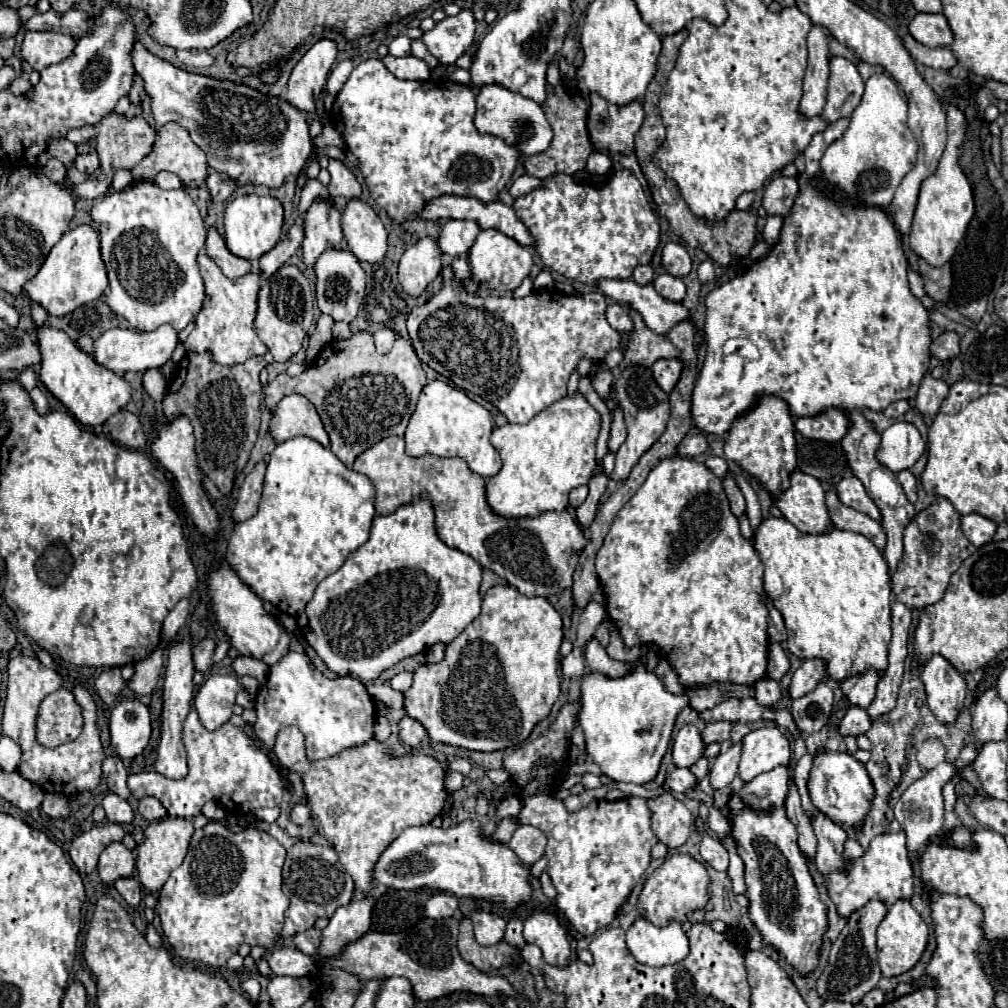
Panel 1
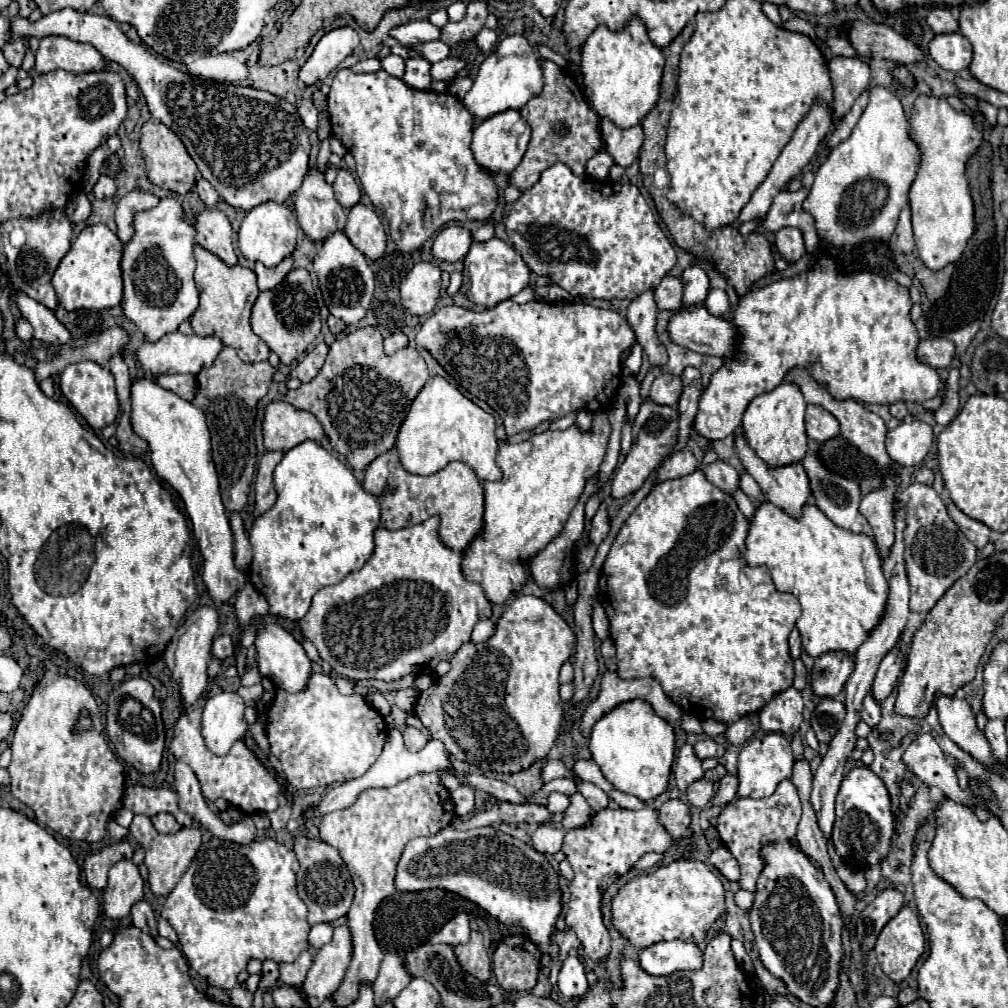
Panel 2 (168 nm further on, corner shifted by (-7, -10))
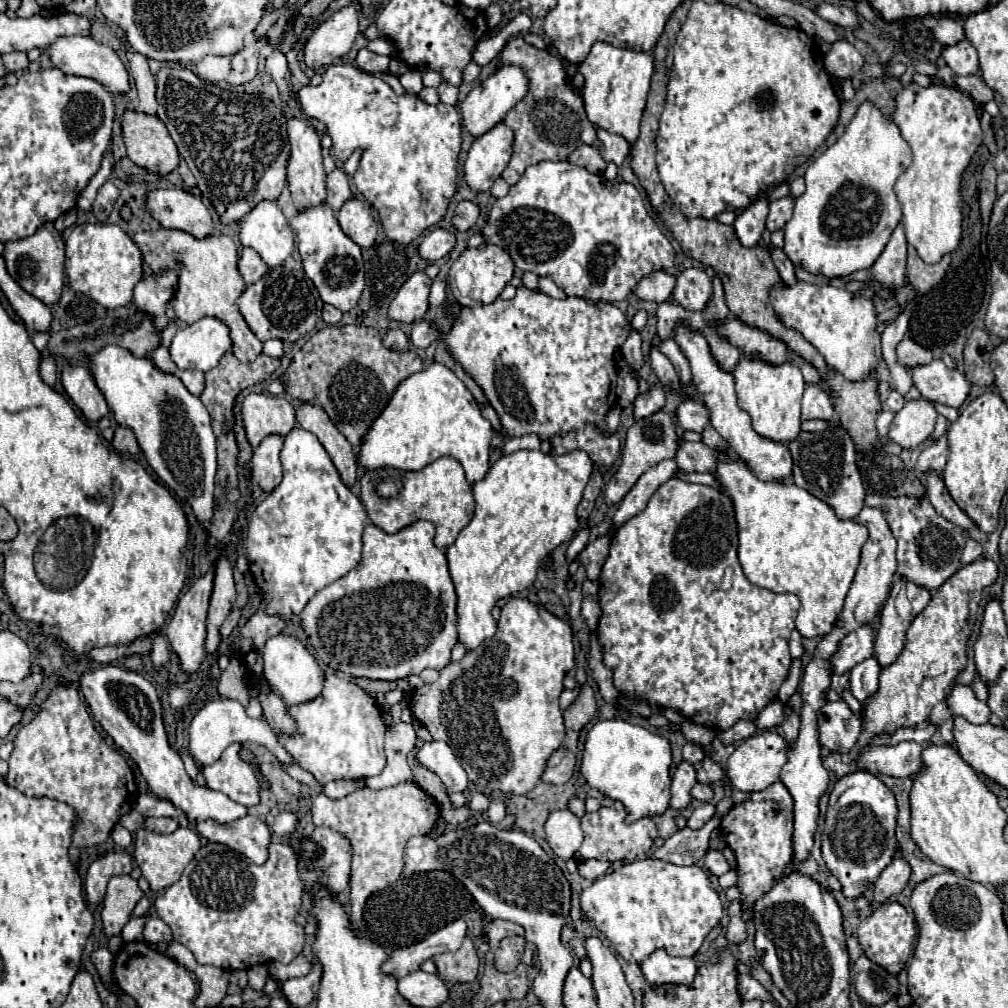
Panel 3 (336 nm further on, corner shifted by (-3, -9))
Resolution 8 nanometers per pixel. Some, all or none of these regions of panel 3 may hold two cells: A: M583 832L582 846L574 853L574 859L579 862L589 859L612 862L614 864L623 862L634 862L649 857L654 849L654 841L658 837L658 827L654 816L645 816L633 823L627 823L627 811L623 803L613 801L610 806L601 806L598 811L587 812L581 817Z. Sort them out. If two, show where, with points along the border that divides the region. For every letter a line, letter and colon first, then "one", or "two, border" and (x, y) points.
A: one

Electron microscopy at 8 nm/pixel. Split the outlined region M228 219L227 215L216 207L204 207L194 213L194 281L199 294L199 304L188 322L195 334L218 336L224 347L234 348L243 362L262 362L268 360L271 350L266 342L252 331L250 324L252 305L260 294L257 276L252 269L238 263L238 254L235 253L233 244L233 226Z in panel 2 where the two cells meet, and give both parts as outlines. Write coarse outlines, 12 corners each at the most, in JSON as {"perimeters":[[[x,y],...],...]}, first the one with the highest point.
{"perimeters":[[[216,207],[194,213],[195,245],[229,267],[239,261],[233,229]],[[194,245],[193,333],[243,362],[271,350],[252,331],[256,273]]]}

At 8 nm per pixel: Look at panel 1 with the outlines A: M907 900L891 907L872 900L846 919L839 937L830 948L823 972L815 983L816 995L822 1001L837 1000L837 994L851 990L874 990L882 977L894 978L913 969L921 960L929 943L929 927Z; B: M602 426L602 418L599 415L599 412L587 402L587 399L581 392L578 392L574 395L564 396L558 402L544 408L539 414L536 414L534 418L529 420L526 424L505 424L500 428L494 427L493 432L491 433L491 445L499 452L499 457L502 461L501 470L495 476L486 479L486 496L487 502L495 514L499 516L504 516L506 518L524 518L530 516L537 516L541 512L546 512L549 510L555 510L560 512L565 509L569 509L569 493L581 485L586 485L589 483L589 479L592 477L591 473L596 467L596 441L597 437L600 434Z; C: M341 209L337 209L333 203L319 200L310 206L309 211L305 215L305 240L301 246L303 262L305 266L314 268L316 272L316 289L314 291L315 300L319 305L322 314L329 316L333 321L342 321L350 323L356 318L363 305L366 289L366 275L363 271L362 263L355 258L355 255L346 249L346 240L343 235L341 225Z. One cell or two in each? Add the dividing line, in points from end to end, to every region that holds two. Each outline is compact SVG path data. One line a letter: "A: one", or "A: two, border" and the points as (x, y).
A: two, border (888, 907), (875, 933), (876, 956), (882, 976)
B: one
C: two, border (345, 249), (325, 249), (318, 256), (314, 267)

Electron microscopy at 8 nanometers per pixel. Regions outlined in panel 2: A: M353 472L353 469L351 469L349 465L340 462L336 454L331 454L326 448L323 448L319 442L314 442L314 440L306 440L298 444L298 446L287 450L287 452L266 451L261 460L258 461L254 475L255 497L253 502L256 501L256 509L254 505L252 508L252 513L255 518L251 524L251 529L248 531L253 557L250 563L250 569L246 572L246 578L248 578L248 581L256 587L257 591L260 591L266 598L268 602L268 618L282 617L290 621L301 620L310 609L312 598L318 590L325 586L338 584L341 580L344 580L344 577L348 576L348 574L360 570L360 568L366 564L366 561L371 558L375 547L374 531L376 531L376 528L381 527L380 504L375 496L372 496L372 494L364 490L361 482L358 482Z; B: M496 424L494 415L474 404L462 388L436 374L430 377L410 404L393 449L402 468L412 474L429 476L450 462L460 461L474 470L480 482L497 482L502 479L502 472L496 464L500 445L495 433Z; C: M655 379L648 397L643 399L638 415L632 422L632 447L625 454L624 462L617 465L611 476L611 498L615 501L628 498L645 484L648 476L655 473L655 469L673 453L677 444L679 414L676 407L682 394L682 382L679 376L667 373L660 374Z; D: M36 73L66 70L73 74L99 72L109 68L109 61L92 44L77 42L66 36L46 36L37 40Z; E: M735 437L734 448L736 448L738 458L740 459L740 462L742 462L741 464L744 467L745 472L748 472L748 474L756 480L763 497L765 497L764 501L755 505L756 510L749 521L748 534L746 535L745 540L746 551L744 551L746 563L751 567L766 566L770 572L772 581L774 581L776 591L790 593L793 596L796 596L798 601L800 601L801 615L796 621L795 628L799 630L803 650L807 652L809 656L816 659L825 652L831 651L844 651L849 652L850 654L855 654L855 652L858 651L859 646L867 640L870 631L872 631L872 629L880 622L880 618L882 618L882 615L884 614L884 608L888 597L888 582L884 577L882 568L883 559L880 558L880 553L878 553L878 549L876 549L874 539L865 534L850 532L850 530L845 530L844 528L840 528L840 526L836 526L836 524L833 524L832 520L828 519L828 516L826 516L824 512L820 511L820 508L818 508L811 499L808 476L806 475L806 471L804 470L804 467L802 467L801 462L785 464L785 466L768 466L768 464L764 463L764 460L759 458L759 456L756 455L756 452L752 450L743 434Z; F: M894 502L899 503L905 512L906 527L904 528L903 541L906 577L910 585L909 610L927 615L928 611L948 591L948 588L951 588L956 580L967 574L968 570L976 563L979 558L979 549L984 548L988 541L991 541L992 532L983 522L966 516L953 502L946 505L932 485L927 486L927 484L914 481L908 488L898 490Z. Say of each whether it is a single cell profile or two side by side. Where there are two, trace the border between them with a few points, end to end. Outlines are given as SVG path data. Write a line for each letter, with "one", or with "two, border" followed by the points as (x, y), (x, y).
A: two, border (285, 452), (272, 474), (276, 493), (275, 501), (266, 511), (255, 517)
B: one
C: two, border (648, 397), (655, 403), (675, 408)
D: one
E: two, border (765, 500), (771, 501), (792, 516), (797, 516), (801, 508), (808, 501), (811, 501)
F: two, border (947, 505), (946, 510), (949, 517), (978, 549)

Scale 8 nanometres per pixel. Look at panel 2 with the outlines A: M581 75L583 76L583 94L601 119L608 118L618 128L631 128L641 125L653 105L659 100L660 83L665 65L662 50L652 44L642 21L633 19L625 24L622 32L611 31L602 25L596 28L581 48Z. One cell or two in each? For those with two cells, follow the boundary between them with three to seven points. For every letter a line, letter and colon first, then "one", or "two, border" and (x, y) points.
A: one

